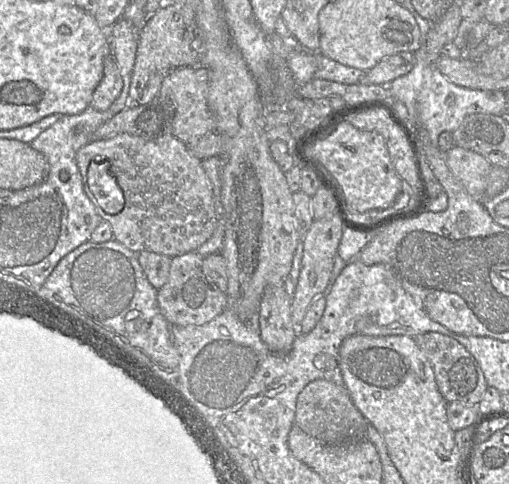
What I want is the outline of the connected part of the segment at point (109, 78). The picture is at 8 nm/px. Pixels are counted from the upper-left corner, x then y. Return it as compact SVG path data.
M109 47L109 53L103 60L103 75L92 94L90 106L98 111L104 111L108 109L115 101L115 99L119 96L122 86L123 80L119 72L119 67Z

